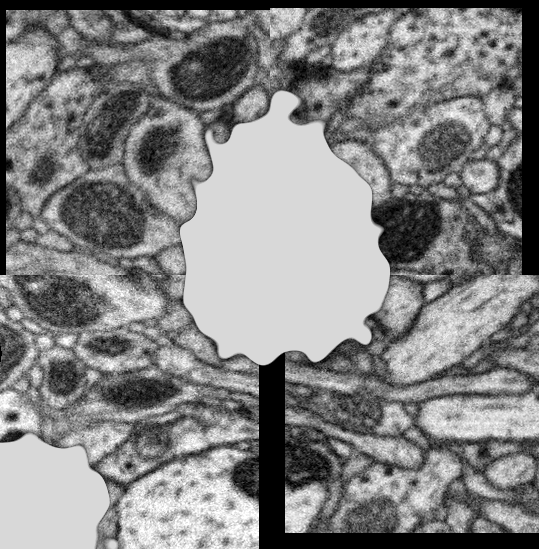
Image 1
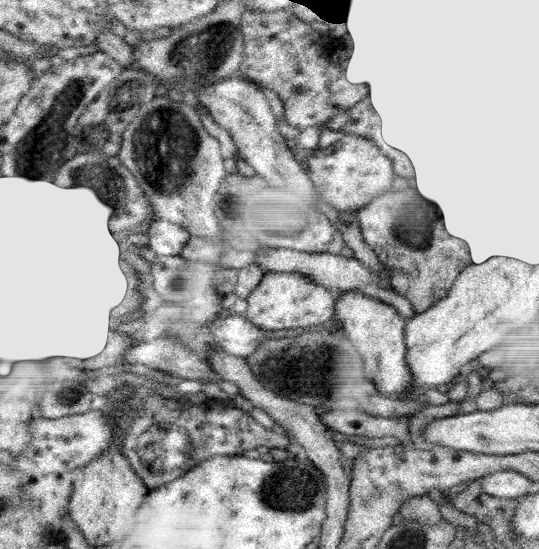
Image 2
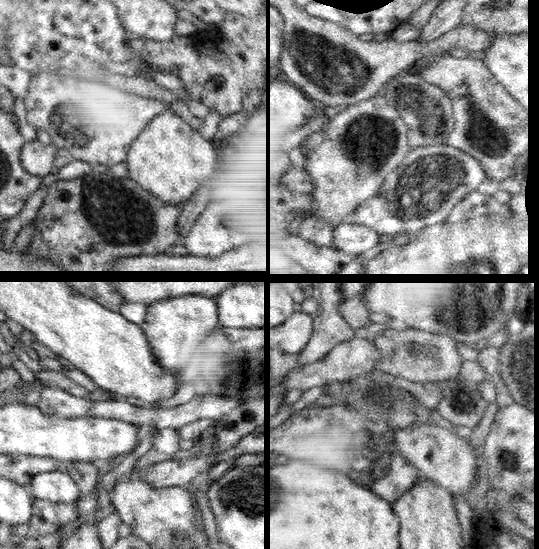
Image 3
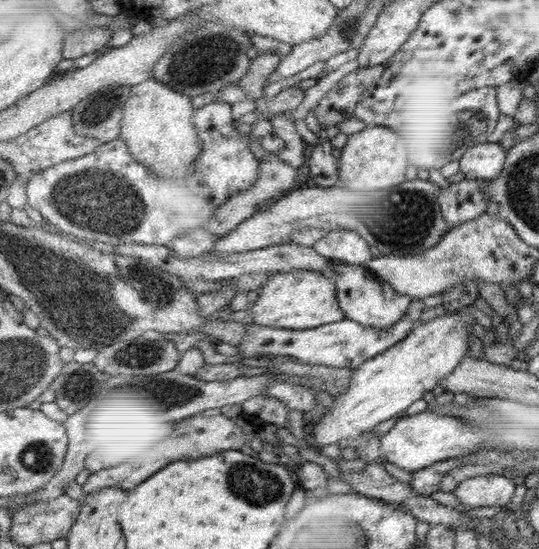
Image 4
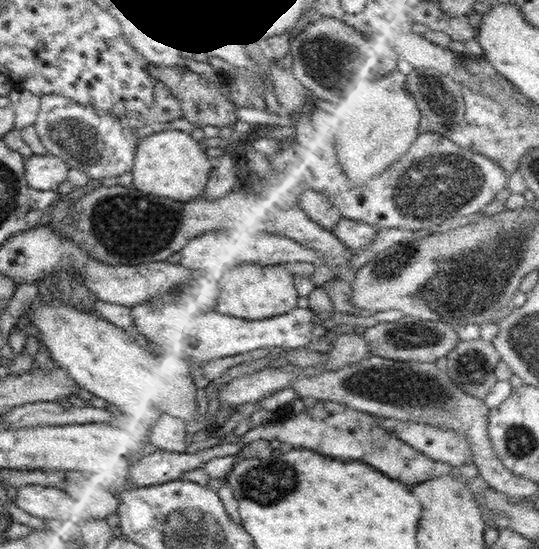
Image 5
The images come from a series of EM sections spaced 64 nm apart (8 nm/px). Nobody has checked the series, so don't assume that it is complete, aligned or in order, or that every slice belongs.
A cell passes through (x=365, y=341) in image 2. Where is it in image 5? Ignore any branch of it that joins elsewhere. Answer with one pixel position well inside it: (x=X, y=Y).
(x=170, y=319)

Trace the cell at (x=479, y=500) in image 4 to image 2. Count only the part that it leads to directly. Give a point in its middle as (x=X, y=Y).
(x=506, y=485)

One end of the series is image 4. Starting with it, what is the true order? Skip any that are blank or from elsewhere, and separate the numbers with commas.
4, 5, 1, 3, 2

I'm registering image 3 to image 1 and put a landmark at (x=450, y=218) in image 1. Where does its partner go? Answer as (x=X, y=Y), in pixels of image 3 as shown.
(x=70, y=198)

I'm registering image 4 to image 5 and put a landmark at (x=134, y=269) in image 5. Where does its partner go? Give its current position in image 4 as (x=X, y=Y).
(x=403, y=261)

